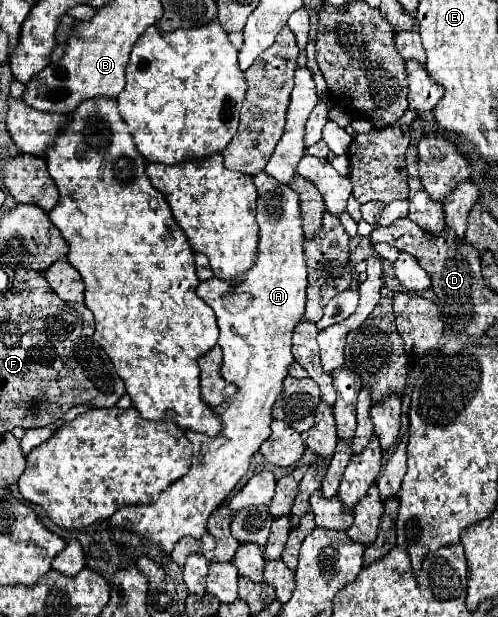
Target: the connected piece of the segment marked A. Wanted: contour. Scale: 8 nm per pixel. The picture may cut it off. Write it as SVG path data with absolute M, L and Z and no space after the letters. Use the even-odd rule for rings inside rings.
M264 170L260 174L254 174L254 184L258 188L258 214L256 222L260 226L260 250L258 250L258 260L252 270L246 274L240 274L230 280L202 280L200 286L196 288L196 294L214 310L218 328L220 328L220 338L218 344L224 352L222 356L222 378L226 382L238 384L236 396L228 398L220 406L214 408L224 420L224 426L218 436L208 438L204 434L196 432L186 432L192 444L192 466L186 476L170 484L156 504L148 506L126 506L120 508L110 520L108 526L118 526L126 528L138 536L148 538L154 542L160 550L166 554L172 552L174 544L184 538L202 538L206 534L206 520L208 516L226 500L226 496L232 492L232 488L238 484L238 480L248 472L250 458L252 454L262 446L262 442L270 434L270 422L272 422L272 404L276 402L278 394L282 392L282 380L288 376L288 366L294 362L294 356L290 352L292 348L292 330L304 316L304 300L306 300L306 260L304 260L304 228L302 228L302 214L300 214L300 204L298 204L298 194L286 186L276 182L276 178L268 176ZM242 294L250 294L250 300L242 300Z

